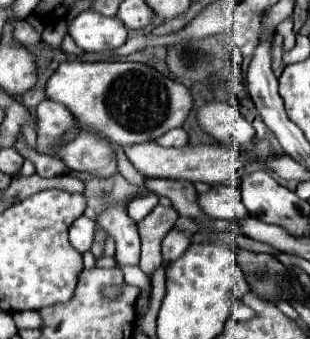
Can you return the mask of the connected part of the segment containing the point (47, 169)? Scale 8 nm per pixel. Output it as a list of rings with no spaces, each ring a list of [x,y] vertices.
[[[18,135],[18,141],[16,141],[16,151],[28,159],[32,159],[36,167],[36,173],[44,178],[51,178],[58,175],[71,175],[72,170],[67,168],[64,163],[54,157],[42,155],[34,151],[34,149],[28,149],[26,141],[22,135]]]

